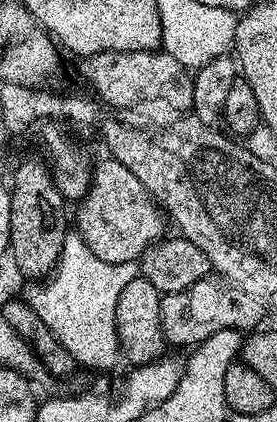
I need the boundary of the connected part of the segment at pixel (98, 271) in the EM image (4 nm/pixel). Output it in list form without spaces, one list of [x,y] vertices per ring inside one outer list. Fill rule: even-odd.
[[[76,234],[66,235],[57,267],[44,282],[38,283],[27,295],[27,302],[43,318],[43,326],[71,354],[74,365],[85,368],[113,368],[119,362],[116,334],[116,303],[120,291],[139,274],[134,262],[112,264],[95,258]]]

